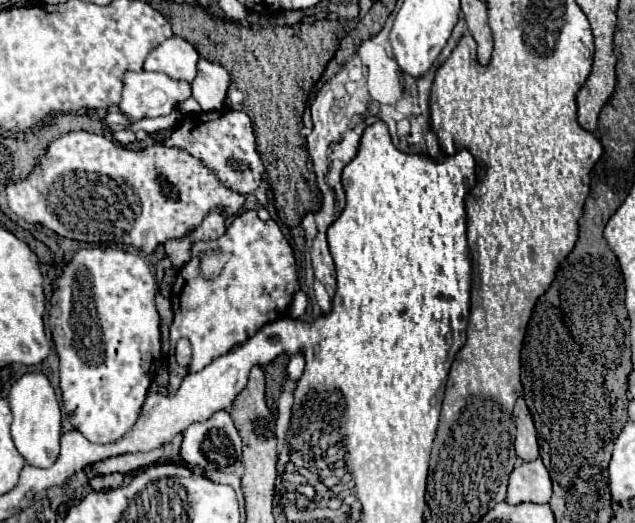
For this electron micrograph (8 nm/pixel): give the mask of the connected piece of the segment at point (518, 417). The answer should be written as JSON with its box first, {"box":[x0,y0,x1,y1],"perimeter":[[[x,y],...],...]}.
{"box":[513,397,539,461],"perimeter":[[[523,397],[517,399],[515,409],[513,409],[513,419],[517,425],[517,435],[515,435],[515,453],[523,461],[533,461],[539,457],[539,443],[537,443],[537,431],[531,419],[531,413],[523,401]]]}

